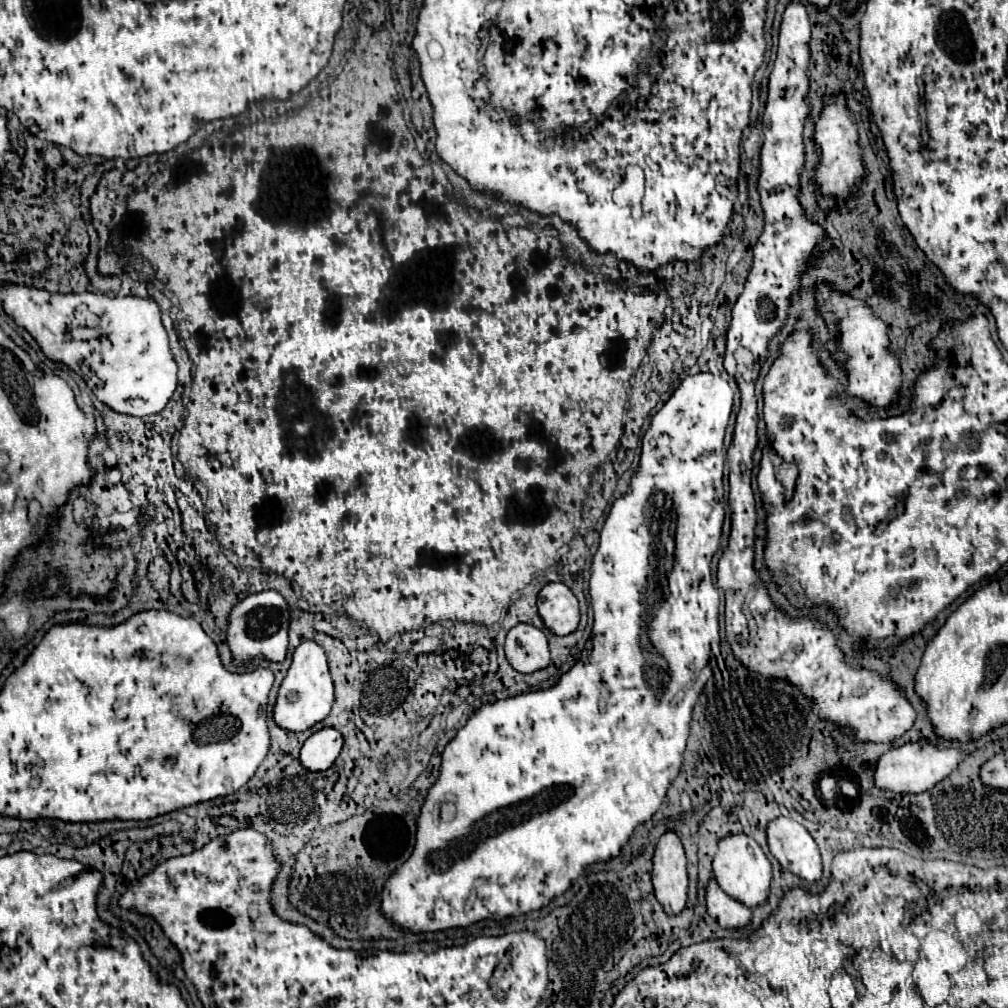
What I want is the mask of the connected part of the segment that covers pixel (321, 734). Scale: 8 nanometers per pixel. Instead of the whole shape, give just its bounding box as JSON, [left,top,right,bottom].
[300,727,342,771]

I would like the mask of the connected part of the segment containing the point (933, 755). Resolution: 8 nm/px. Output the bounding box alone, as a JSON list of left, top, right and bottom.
[874,739,966,793]

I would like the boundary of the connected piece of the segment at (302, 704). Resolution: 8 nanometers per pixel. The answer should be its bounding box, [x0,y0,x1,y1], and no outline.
[274,641,334,731]

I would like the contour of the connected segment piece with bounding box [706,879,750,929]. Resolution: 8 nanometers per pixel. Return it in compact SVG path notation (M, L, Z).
M714 879L706 885L706 909L722 927L744 927L750 921L750 909L736 899L730 899Z

